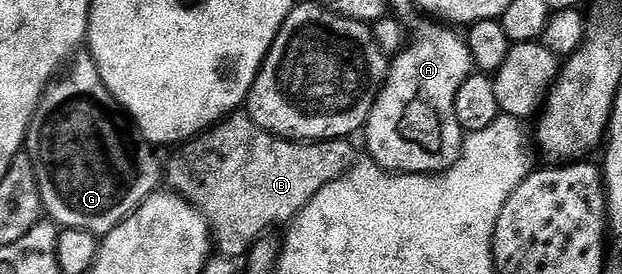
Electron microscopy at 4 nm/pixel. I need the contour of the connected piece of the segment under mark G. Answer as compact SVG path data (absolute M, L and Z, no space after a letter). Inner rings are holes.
M78 51L72 64L73 69L65 77L62 75L45 89L45 95L41 97L29 123L24 151L28 152L35 166L35 178L39 182L39 194L48 219L62 229L74 228L103 238L112 228L122 224L146 198L158 191L163 180L163 168L160 163L157 165L157 156L153 153L156 151L149 141L141 137L136 124L107 90L88 51Z

